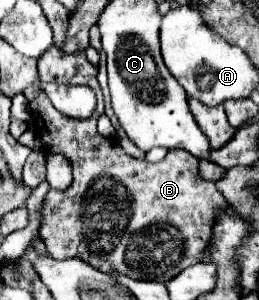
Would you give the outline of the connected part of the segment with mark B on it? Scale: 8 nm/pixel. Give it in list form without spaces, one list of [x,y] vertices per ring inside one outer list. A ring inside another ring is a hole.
[[[50,47],[38,59],[37,68],[40,81],[88,85],[96,93],[96,99],[98,99],[96,111],[92,113],[92,123],[76,123],[64,117],[62,113],[58,113],[52,107],[52,103],[46,99],[44,91],[40,91],[38,87],[28,87],[24,91],[42,147],[52,153],[62,153],[70,161],[72,171],[74,171],[74,185],[70,185],[66,191],[58,191],[58,193],[52,191],[52,197],[44,199],[44,219],[42,219],[40,237],[46,243],[46,251],[54,259],[80,257],[92,267],[96,267],[98,271],[106,271],[106,273],[120,271],[122,275],[128,275],[132,279],[152,279],[160,283],[166,283],[168,279],[184,271],[186,267],[198,263],[202,249],[206,247],[206,241],[212,235],[214,209],[224,207],[226,203],[226,199],[216,189],[216,185],[212,181],[202,179],[196,173],[198,161],[184,149],[172,149],[160,163],[146,165],[146,161],[128,157],[116,139],[100,135],[96,129],[96,121],[104,113],[104,101],[102,101],[102,91],[96,79],[98,69],[92,63],[88,63],[82,51],[76,55],[64,55],[56,47]]]

